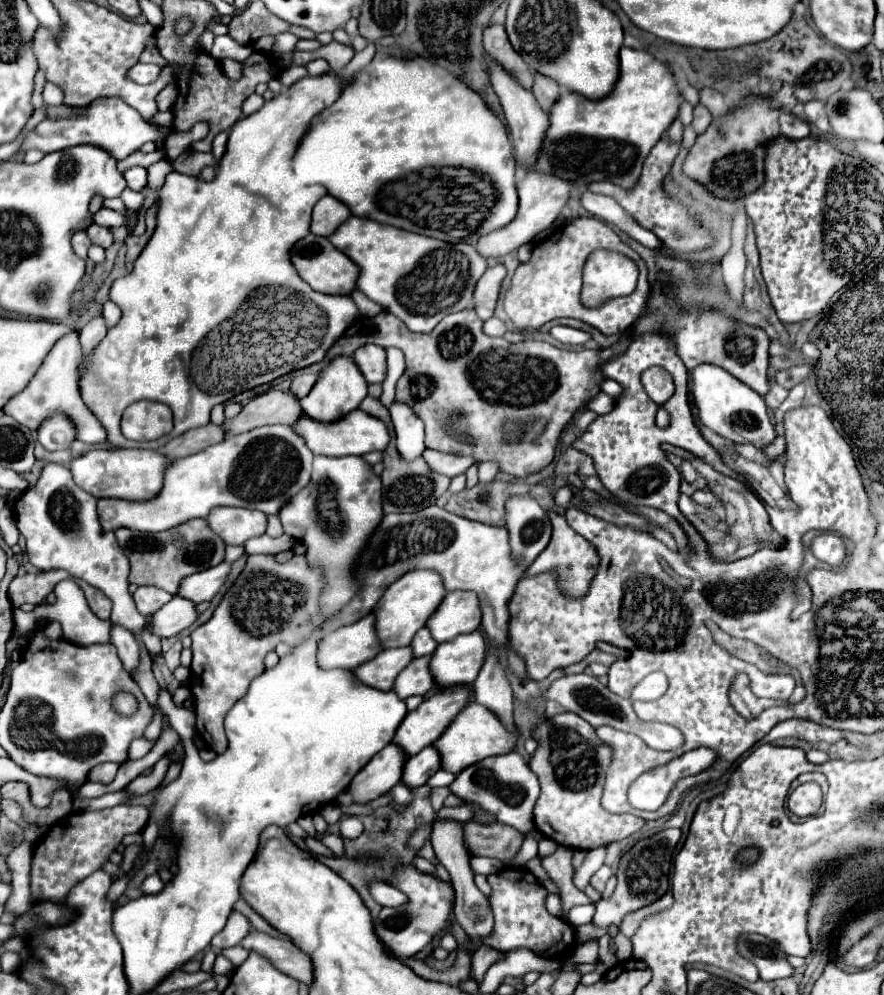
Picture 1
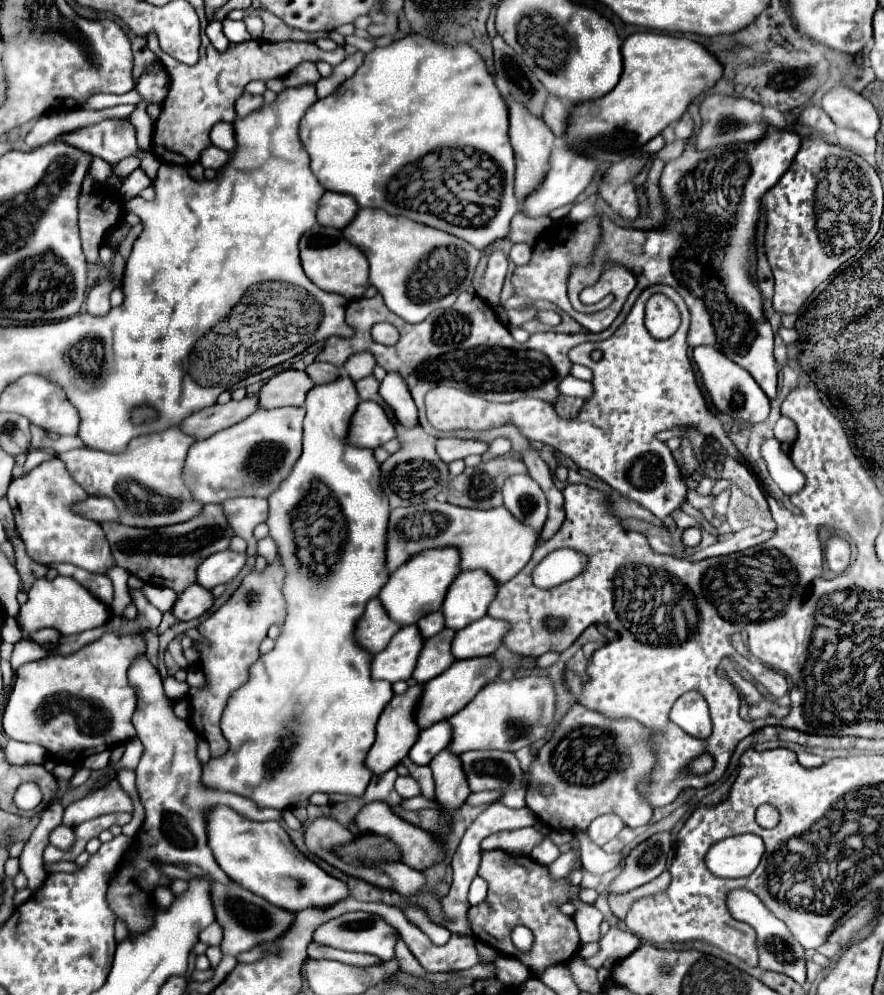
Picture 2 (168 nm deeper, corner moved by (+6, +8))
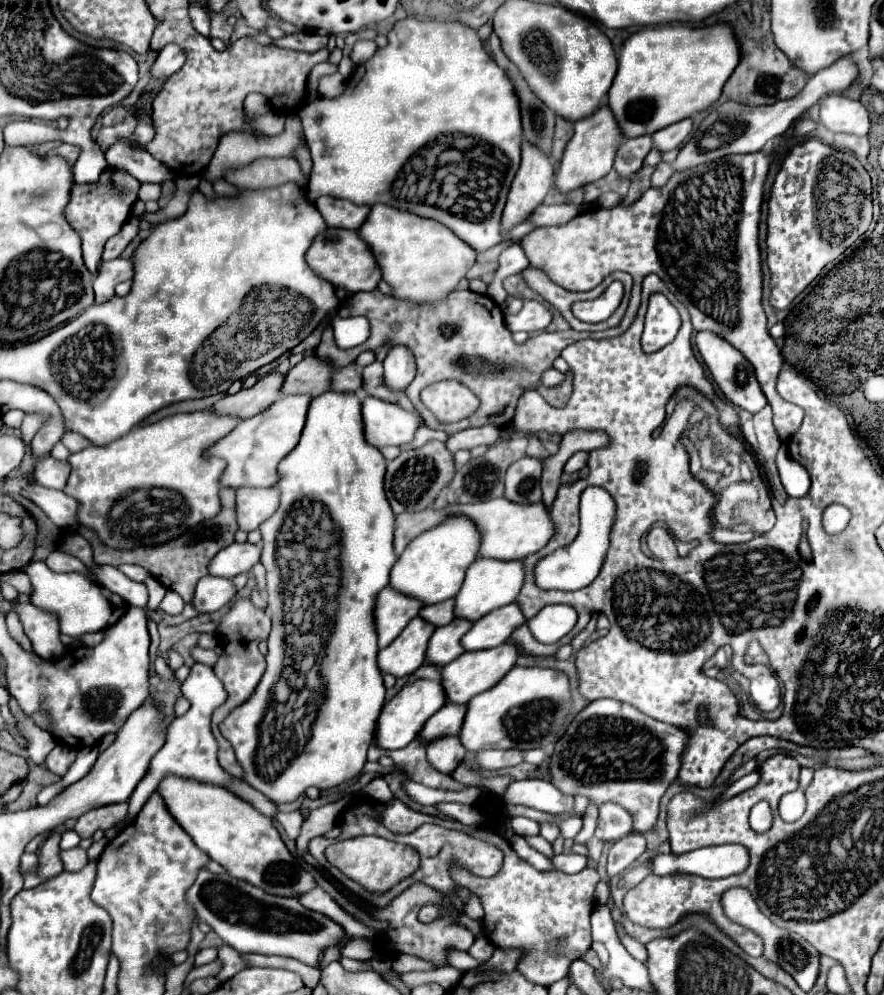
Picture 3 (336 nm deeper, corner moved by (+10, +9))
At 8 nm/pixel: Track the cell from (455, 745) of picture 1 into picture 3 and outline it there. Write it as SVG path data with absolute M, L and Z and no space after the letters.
M515 666L497 686L471 698L467 704L467 716L463 730L459 732L461 744L467 750L489 750L489 748L547 748L555 744L555 722L557 712L569 712L571 708L571 688L565 672L555 668L523 668Z

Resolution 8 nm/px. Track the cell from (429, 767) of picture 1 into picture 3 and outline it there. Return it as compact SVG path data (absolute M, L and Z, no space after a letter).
M445 704L439 712L435 712L433 718L427 720L427 724L421 730L421 738L425 742L431 742L439 736L453 736L459 734L463 718L467 712L467 704Z

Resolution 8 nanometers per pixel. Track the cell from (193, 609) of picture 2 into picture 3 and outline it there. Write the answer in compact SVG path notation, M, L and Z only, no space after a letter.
M205 576L199 580L193 596L193 606L197 612L217 612L223 606L227 606L237 594L235 584L229 578L217 578L217 576Z

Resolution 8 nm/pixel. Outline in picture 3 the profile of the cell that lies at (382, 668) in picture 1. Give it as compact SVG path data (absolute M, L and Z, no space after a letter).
M421 616L413 618L405 630L383 650L379 650L379 668L393 676L409 676L423 662L427 652L427 642L433 636L435 626Z

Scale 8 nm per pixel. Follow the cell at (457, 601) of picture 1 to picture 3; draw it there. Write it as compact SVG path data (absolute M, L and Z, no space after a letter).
M477 558L475 564L469 566L465 582L455 596L455 616L467 618L471 622L479 620L481 616L515 602L521 586L525 580L523 560L495 560L495 558Z

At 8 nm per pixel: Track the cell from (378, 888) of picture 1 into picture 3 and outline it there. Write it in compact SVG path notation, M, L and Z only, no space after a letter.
M449 952L449 962L451 962L451 966L455 966L457 970L463 970L463 972L473 970L473 968L485 964L483 960L473 960L473 958L471 958L469 954L465 954L465 952Z

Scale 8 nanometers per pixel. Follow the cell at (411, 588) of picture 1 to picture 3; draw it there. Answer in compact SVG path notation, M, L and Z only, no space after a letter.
M465 514L447 516L441 524L425 530L409 542L391 570L389 584L399 592L421 600L425 606L437 604L437 600L453 598L465 580L465 570L479 558L479 544L481 530L473 524L473 520L465 518Z

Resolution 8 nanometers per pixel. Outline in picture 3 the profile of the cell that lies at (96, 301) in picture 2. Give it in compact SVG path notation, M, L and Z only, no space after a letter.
M115 258L111 262L103 262L99 268L99 274L93 282L95 288L95 302L105 302L113 296L113 290L119 282L133 278L133 260Z

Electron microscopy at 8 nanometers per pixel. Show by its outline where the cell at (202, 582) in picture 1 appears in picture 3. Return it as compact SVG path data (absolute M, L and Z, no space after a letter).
M233 542L229 548L223 548L209 564L209 574L233 578L237 574L249 572L261 560L261 548L249 542Z

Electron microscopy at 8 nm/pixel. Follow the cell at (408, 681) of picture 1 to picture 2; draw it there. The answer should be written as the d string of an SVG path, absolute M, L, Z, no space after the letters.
M443 629L441 633L437 633L437 637L431 637L429 641L425 641L415 671L411 675L411 679L419 685L427 683L429 679L441 675L445 669L449 669L449 665L455 661L451 655L451 639L453 639L455 631L451 629Z

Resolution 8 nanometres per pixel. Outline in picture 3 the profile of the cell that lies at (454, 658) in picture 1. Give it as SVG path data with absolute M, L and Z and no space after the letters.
M509 604L499 610L489 612L487 616L479 618L473 628L463 636L465 650L487 650L501 646L511 638L511 632L517 630L525 620L519 604Z

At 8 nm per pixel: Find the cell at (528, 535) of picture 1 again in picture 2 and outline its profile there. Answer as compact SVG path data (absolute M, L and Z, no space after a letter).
M513 475L503 485L503 505L535 531L543 529L547 519L547 501L541 487L529 475Z

